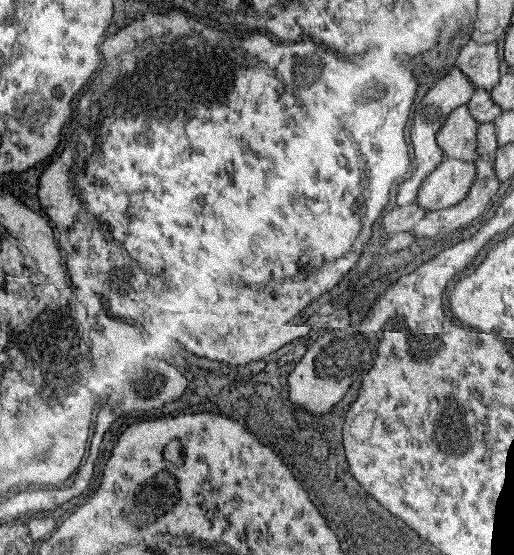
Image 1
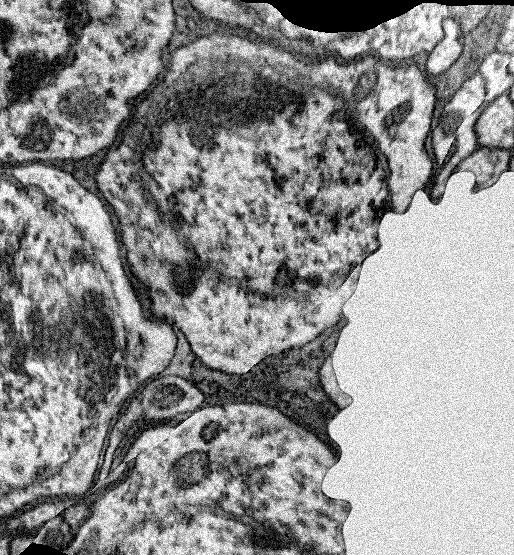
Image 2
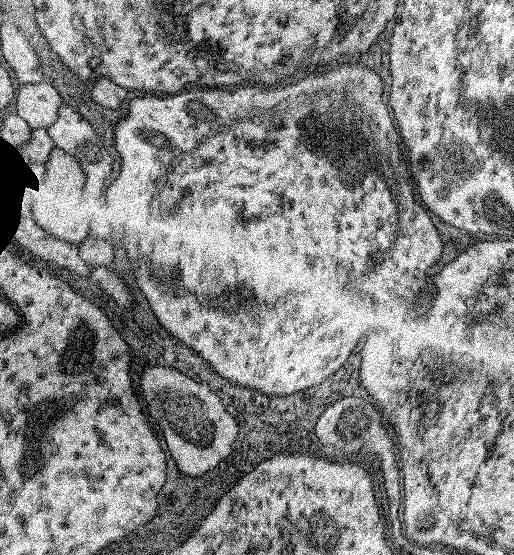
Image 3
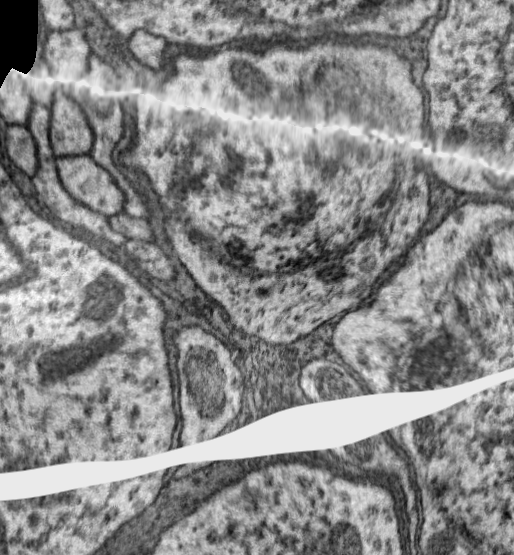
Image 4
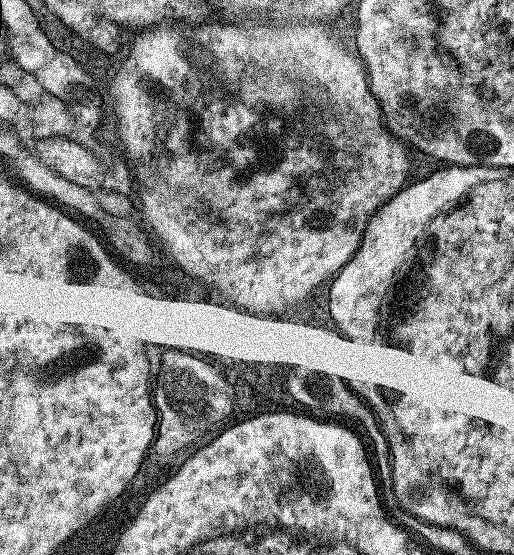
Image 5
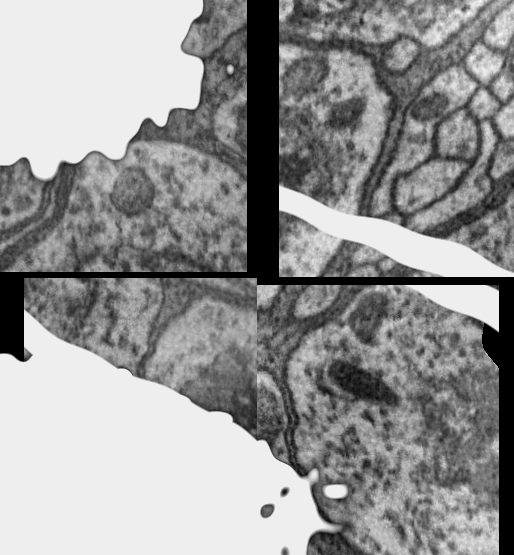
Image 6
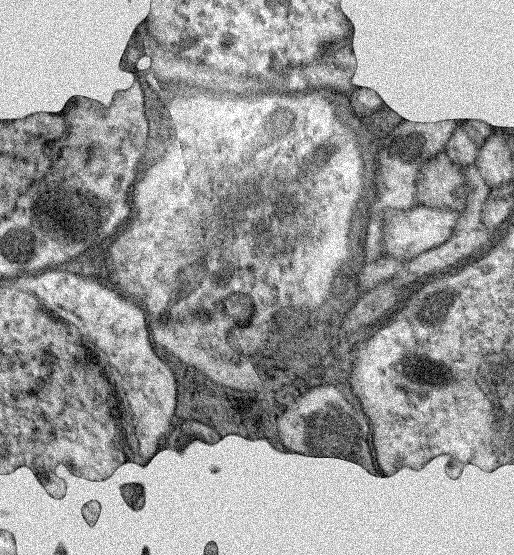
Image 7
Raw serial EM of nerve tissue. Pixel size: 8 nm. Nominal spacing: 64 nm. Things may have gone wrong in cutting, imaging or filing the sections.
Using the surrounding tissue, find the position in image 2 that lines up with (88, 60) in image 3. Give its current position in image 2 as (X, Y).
(453, 28)

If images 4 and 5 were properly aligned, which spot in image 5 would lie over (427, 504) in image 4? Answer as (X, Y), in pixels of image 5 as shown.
(398, 452)

